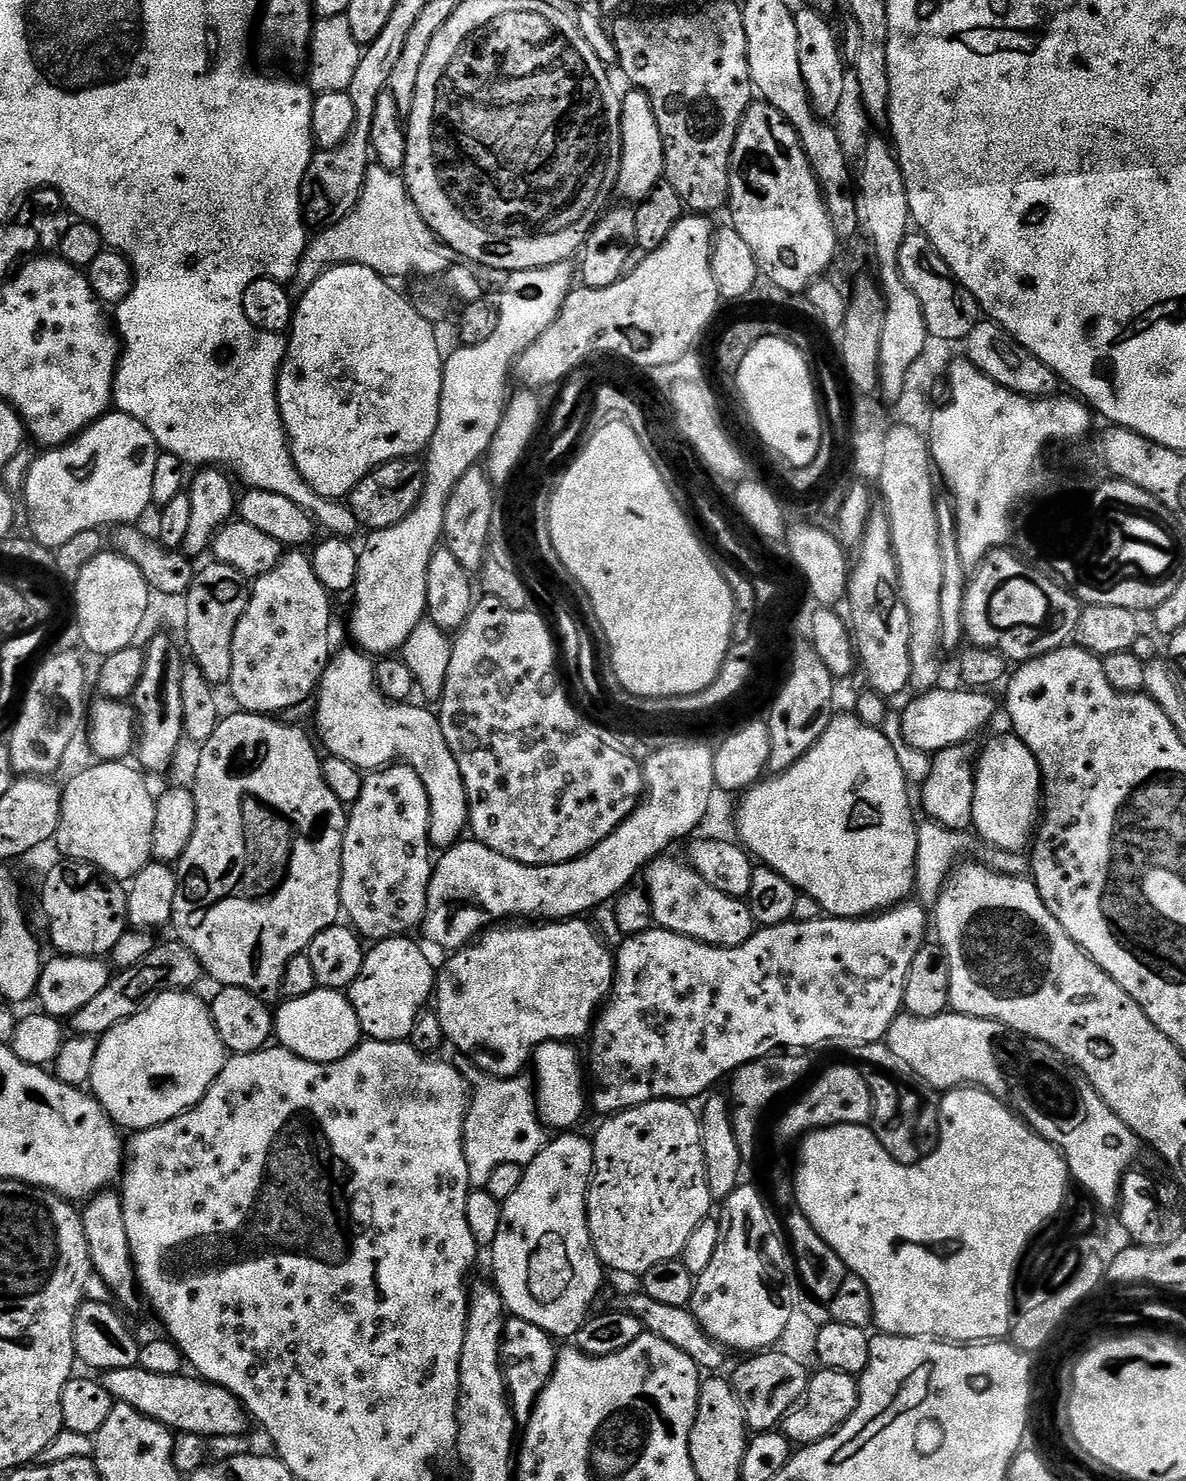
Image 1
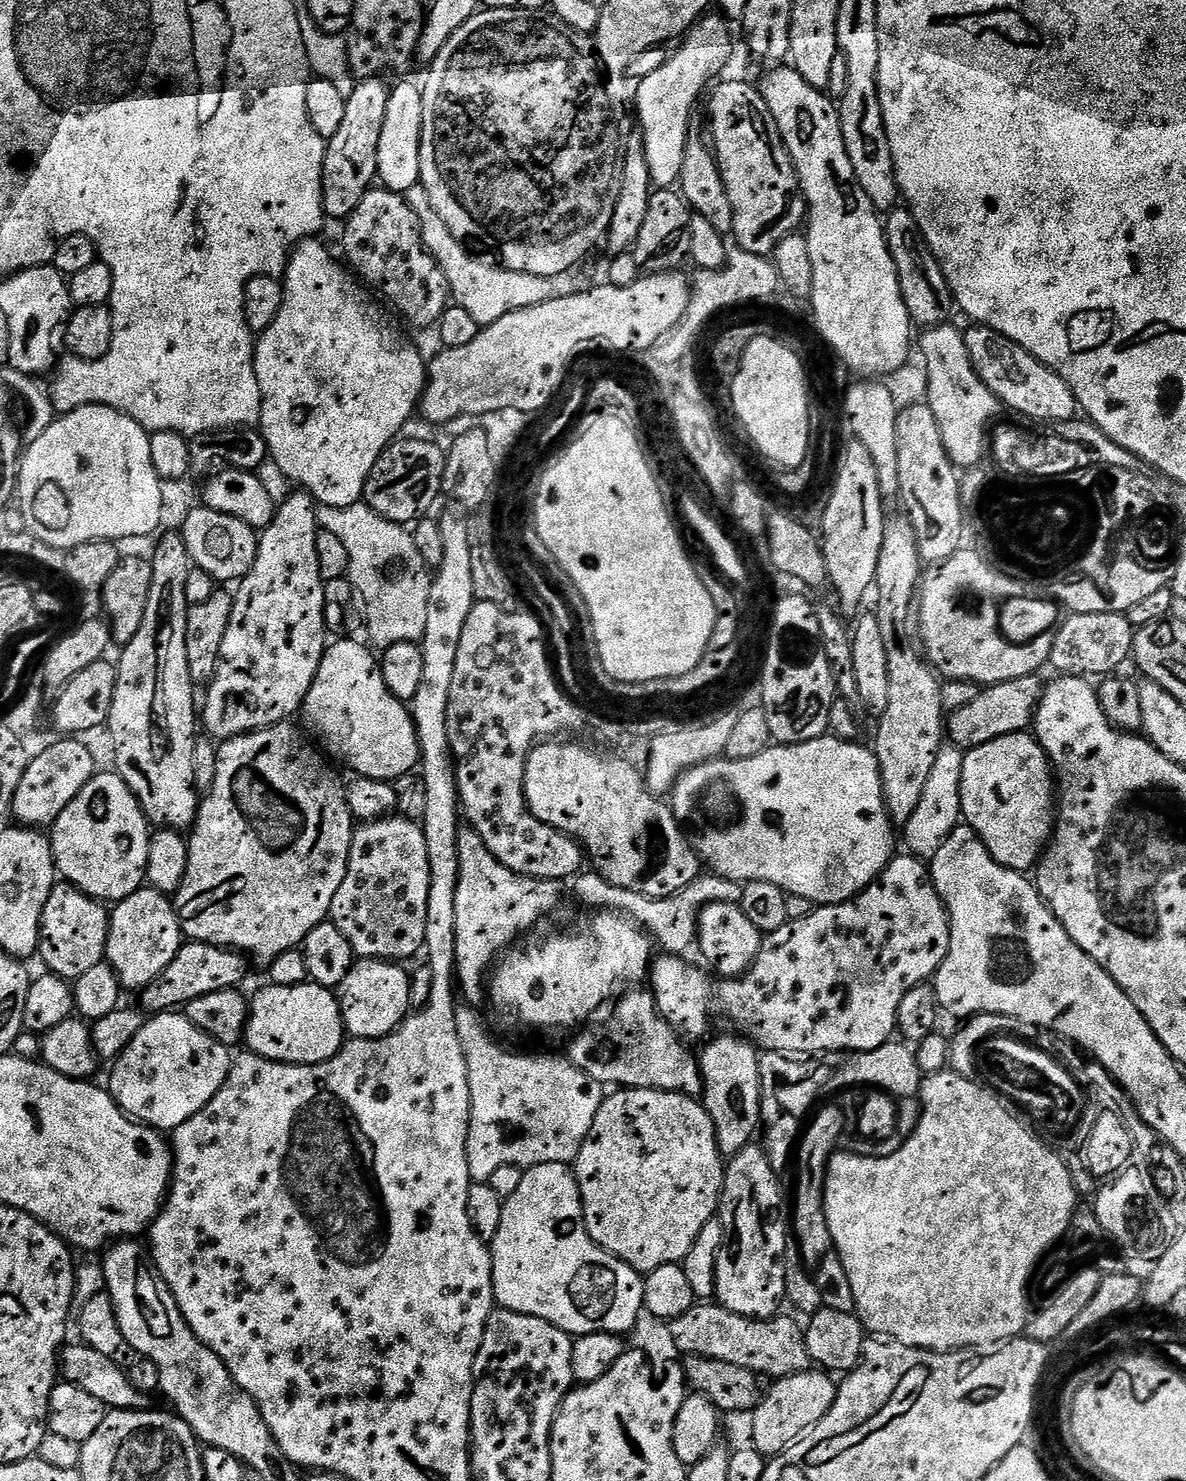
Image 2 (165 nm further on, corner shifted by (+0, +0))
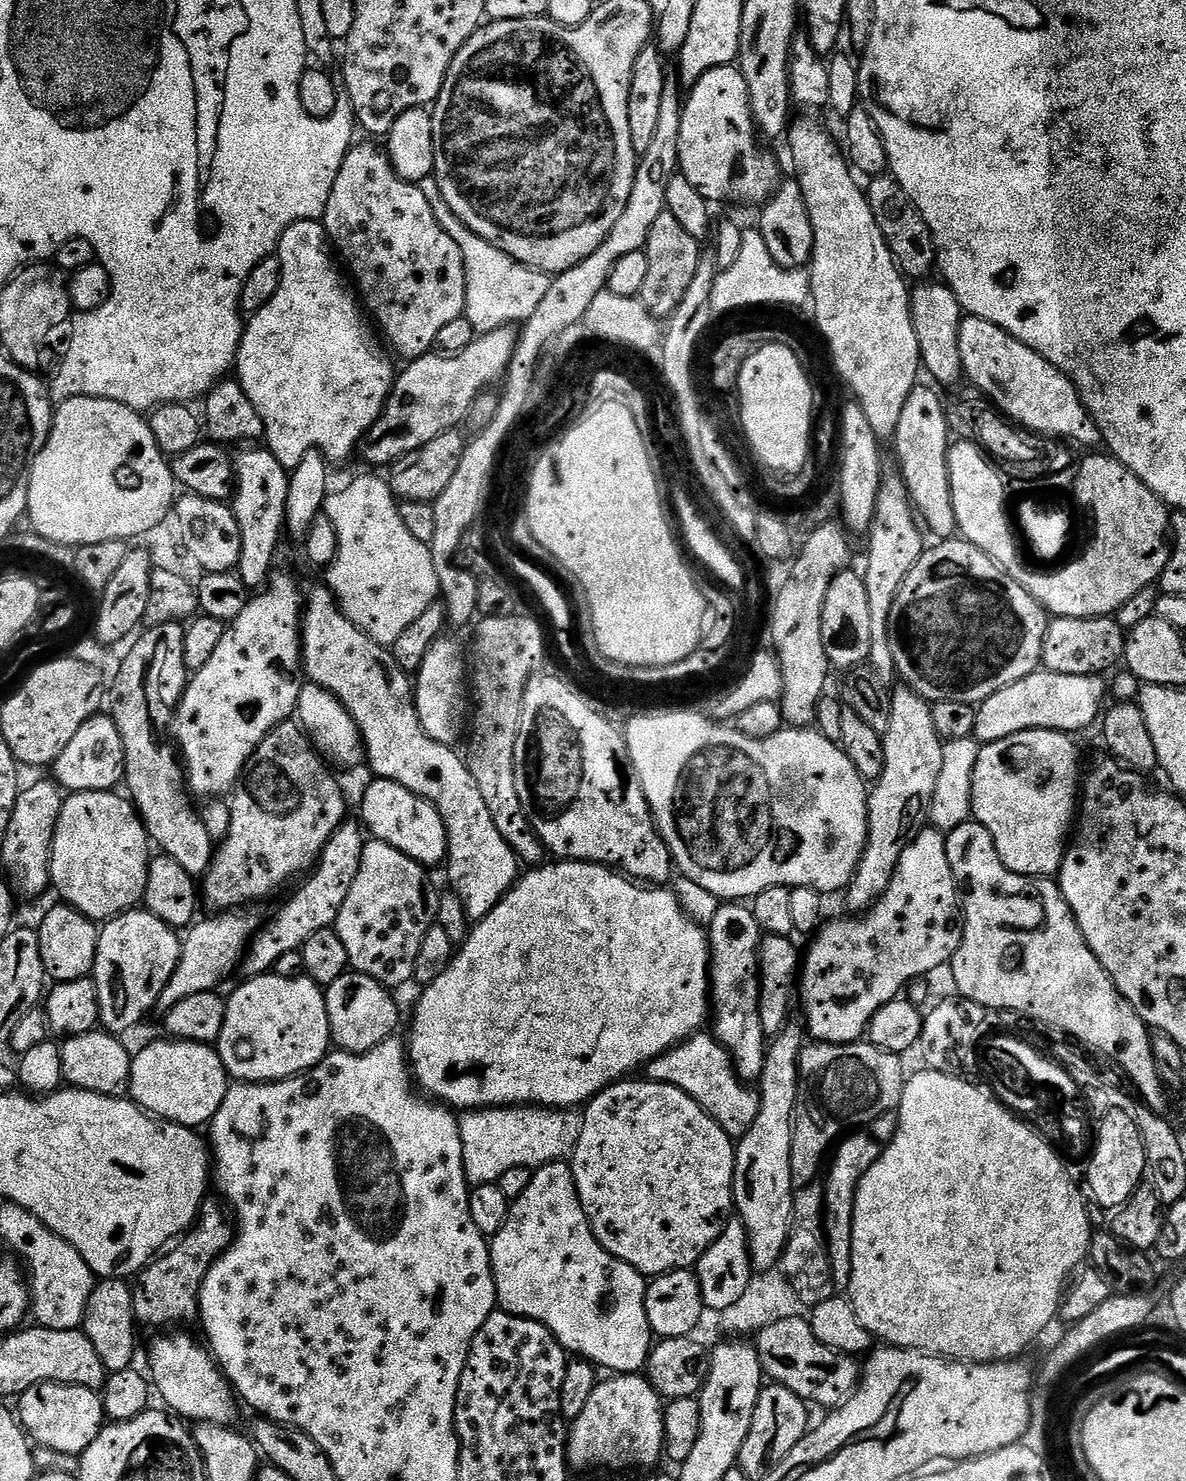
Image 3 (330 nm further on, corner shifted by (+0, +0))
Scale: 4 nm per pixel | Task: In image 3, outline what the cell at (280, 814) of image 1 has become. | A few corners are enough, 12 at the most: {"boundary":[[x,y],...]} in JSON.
{"boundary":[[299,723],[231,793],[203,903],[243,909],[319,861],[349,815]]}

